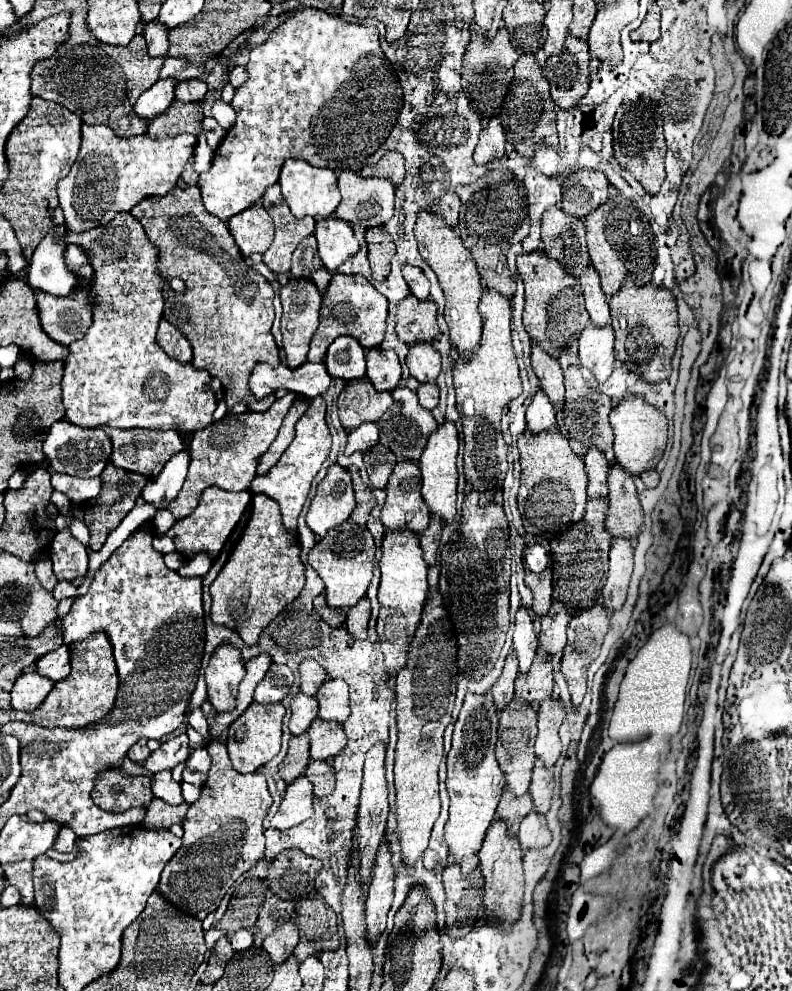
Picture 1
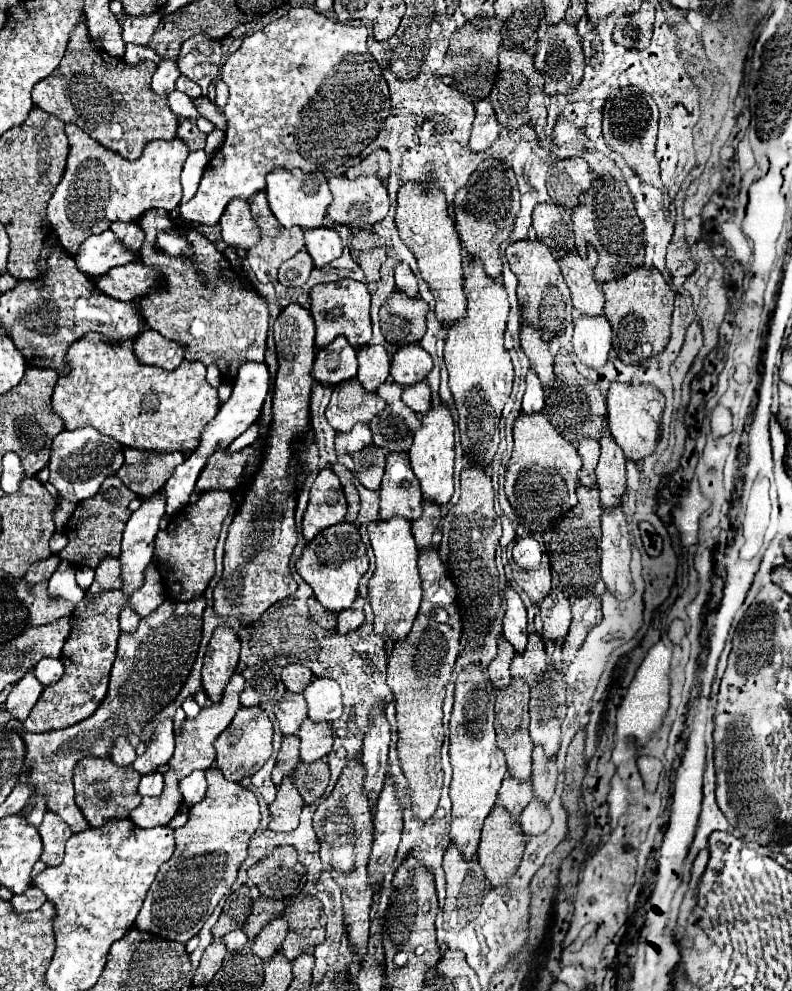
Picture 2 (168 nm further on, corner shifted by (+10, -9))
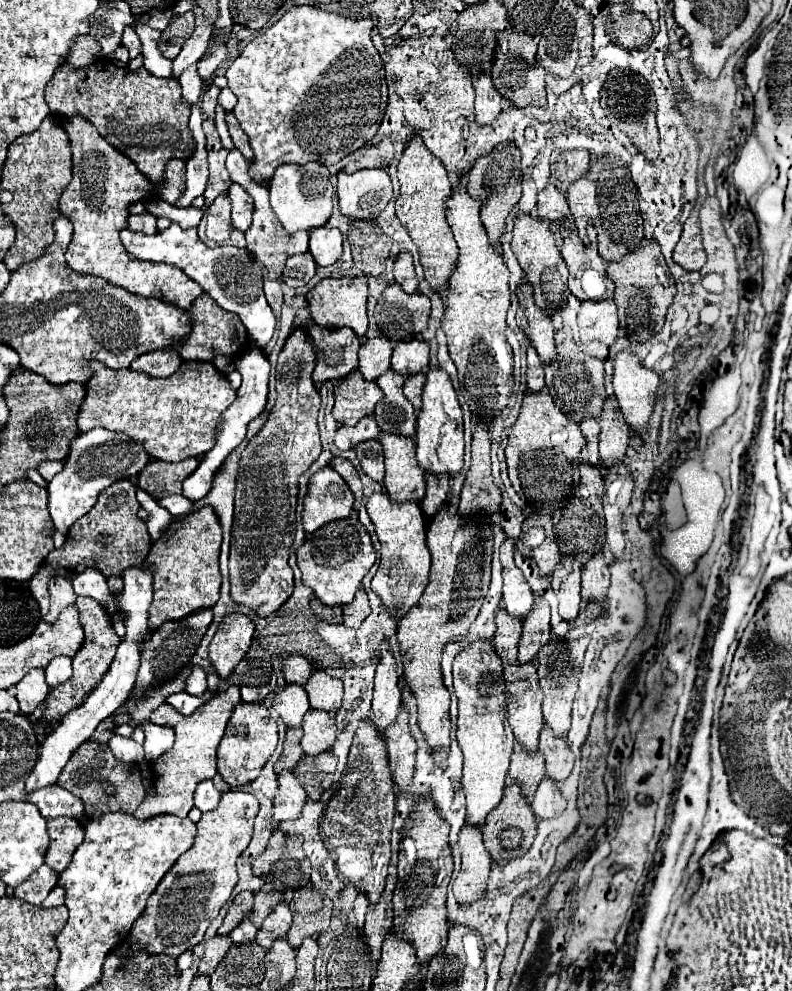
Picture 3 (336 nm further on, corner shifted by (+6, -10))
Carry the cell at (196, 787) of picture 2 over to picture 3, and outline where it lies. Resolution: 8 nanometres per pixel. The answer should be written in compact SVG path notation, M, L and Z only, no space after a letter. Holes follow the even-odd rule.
M202 781L202 783L196 787L194 807L198 807L202 813L216 809L216 807L218 807L218 801L220 801L220 791L214 787L212 781Z

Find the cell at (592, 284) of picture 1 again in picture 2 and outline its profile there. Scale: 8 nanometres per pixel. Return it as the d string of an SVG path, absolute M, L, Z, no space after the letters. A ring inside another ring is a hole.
M588 246L588 256L582 258L578 252L570 252L560 260L560 270L572 292L572 304L578 312L598 316L604 308L604 294L600 284L594 280L596 250Z

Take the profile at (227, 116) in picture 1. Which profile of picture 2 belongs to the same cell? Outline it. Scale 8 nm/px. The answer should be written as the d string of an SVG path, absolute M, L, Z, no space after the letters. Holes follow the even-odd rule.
M174 90L168 98L168 104L170 104L170 110L176 112L180 118L188 118L188 120L196 120L198 116L198 110L194 108L194 102L184 94L184 92L178 92Z

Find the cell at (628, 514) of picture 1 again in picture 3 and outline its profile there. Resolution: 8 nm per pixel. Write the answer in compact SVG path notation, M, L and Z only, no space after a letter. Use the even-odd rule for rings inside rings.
M608 397L604 403L604 411L600 415L600 427L602 427L602 431L600 431L602 465L604 467L620 465L626 455L632 433L630 433L630 429L626 429L624 417L622 417L614 397Z

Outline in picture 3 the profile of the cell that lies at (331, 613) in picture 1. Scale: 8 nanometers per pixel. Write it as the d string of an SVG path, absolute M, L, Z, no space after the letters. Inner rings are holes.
M312 599L310 607L320 619L324 619L328 623L342 623L342 609L340 607L326 607L318 599Z

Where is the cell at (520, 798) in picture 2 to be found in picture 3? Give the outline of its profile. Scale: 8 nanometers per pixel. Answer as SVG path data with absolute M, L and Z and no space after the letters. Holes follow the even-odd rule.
M516 743L512 761L510 761L510 779L514 783L520 783L524 799L530 801L534 797L534 791L544 775L546 773L544 773L544 765L542 765L542 753L534 753L534 757L530 757L526 753L526 749L522 749Z

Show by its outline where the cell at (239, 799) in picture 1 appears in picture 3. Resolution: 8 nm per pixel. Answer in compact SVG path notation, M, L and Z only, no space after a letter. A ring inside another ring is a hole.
M230 789L224 791L220 797L220 803L214 811L202 813L202 819L196 823L196 839L194 845L178 857L178 861L170 867L170 871L162 877L156 891L150 895L148 905L142 913L142 917L132 925L132 931L128 935L128 943L132 949L146 949L148 953L166 953L166 955L182 955L186 949L192 949L198 945L210 925L210 921L218 915L222 905L230 899L232 889L238 883L236 873L236 859L238 855L248 847L252 839L254 819L258 815L258 799L252 793Z

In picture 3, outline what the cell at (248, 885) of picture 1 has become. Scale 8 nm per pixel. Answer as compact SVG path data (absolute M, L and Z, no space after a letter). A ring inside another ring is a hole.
M242 891L234 897L234 901L224 917L224 923L218 929L218 935L230 935L232 929L236 929L250 913L252 913L252 893Z

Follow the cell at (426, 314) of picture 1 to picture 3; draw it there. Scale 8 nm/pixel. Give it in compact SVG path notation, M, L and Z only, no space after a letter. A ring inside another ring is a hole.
M398 283L384 289L376 305L376 323L390 341L416 339L428 325L430 299L422 293L408 295Z

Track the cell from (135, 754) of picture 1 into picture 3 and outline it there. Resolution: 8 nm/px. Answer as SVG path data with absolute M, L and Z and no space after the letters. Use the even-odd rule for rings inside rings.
M114 733L108 741L108 747L112 749L114 757L118 757L124 763L138 763L144 759L144 749L134 739L126 739L118 733Z

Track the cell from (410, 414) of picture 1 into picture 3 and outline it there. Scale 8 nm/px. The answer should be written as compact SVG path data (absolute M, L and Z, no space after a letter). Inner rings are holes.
M390 369L376 383L384 393L384 407L380 401L374 411L380 431L382 433L396 433L402 437L414 437L416 413L414 413L412 403L402 393L404 377Z

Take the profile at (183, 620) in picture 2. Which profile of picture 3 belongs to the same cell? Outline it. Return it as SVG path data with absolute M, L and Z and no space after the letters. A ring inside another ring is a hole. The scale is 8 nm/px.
M198 609L196 613L178 619L178 621L166 621L162 627L158 627L154 633L150 633L148 639L142 641L142 653L140 653L140 669L136 675L136 685L132 689L134 699L142 699L148 689L156 689L172 679L178 677L178 673L192 661L208 625L212 621L212 609Z

